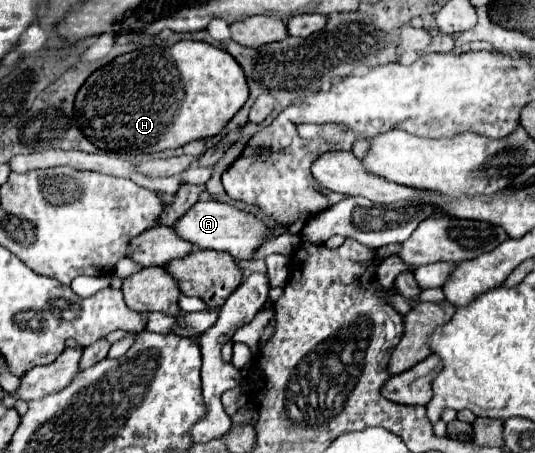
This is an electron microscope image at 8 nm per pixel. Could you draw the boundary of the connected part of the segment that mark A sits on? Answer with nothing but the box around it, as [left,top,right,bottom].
[173,200,267,260]

